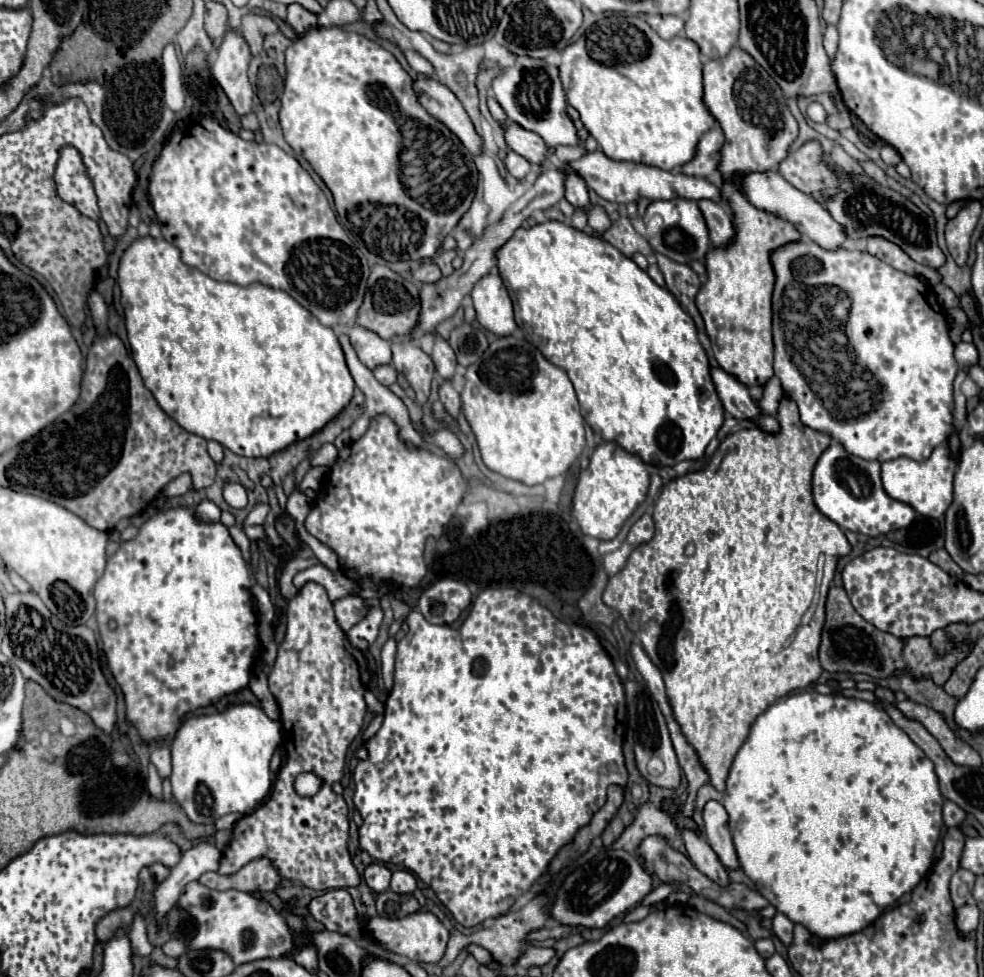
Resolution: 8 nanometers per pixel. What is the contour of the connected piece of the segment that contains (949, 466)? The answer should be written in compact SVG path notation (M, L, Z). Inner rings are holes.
M941 445L941 447L935 447L931 457L921 463L913 461L909 457L899 457L899 459L891 459L891 461L881 463L881 479L883 479L885 493L889 497L911 505L923 517L937 519L947 511L947 507L953 501L955 469L957 469L957 463L949 457L949 447Z

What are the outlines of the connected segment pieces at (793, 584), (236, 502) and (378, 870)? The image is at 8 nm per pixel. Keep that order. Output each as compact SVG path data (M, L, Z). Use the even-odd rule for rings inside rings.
M785 397L781 401L777 419L781 423L781 431L777 435L767 435L757 427L741 429L739 433L729 435L721 441L721 447L717 449L717 453L713 455L713 459L705 471L689 473L675 481L665 483L663 491L655 503L655 511L653 511L653 519L657 525L655 537L651 541L639 545L631 553L627 565L609 579L607 589L603 593L605 605L609 605L621 613L627 627L637 635L639 643L643 645L643 649L647 651L651 661L663 673L673 717L679 723L681 733L685 735L689 745L693 745L693 749L697 751L701 765L705 765L705 771L709 773L709 785L713 785L721 793L725 791L725 779L729 773L731 761L733 761L735 753L739 751L739 747L743 745L755 717L761 715L777 699L785 697L787 693L791 693L795 689L803 689L803 687L811 685L821 675L823 669L819 665L817 651L819 651L819 641L821 641L821 629L825 623L825 599L827 599L829 583L833 581L839 557L845 557L851 551L851 545L847 545L845 533L839 529L837 523L833 523L829 517L825 517L815 507L813 495L811 495L813 467L815 467L819 455L829 447L831 437L805 427L799 419L799 409L793 399ZM807 613L809 613L809 621L805 623L803 617Z
M233 481L227 483L223 487L223 497L233 509L243 509L247 505L247 493L241 483L233 483Z
M369 865L363 873L363 879L375 893L383 893L389 889L391 871L385 865Z

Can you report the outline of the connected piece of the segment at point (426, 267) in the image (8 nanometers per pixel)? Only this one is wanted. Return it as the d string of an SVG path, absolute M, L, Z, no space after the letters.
M423 263L417 269L411 269L411 277L417 283L435 283L441 279L441 271L435 263Z

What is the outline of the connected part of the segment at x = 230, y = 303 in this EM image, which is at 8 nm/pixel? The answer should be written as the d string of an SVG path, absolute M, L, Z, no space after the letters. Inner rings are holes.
M137 239L121 257L119 265L119 287L121 287L121 305L125 309L125 323L127 323L127 335L131 343L131 355L139 367L139 373L143 377L145 387L153 393L161 409L169 413L185 431L199 435L209 441L217 441L223 447L231 449L233 453L241 457L271 457L289 445L303 441L317 431L321 431L329 421L333 421L337 415L343 413L343 409L353 399L355 381L349 373L349 367L345 365L345 353L341 353L341 343L337 341L337 335L331 327L325 327L313 317L305 307L301 307L289 293L277 291L271 287L265 287L261 283L251 283L249 287L239 287L225 281L215 281L209 275L201 273L199 269L193 269L181 261L181 251L167 243L165 239Z

